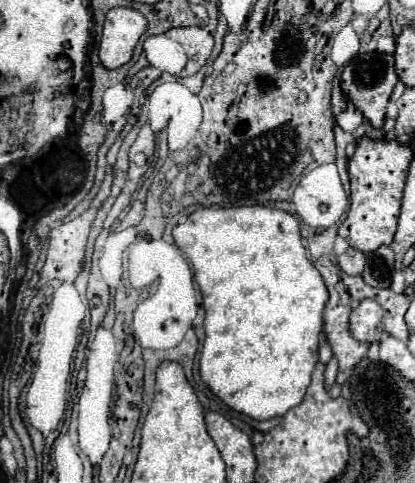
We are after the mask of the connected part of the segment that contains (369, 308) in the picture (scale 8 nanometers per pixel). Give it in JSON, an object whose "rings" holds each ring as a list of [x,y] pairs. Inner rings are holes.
{"rings":[[[363,299],[351,311],[351,335],[363,343],[379,341],[383,333],[383,309],[373,299]]]}

